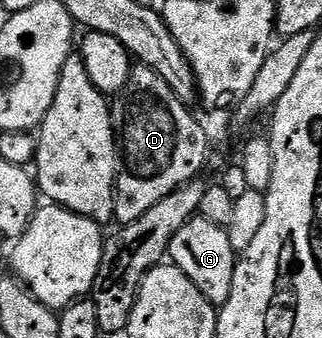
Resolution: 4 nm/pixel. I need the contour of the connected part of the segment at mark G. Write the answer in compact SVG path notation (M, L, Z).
M198 216L190 218L179 229L177 236L173 236L169 258L173 265L185 272L185 276L189 276L189 280L193 280L193 284L197 284L199 291L211 301L212 306L222 308L227 303L229 292L233 292L237 252L224 227Z

